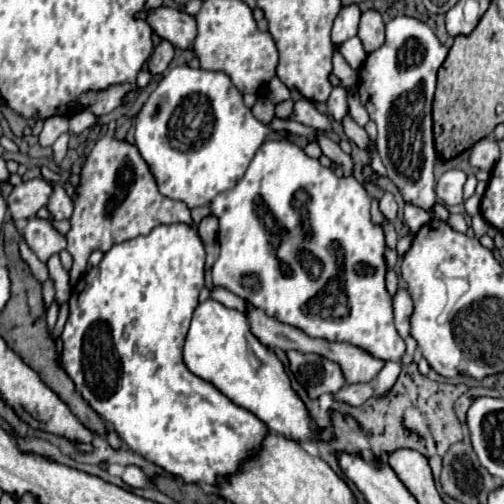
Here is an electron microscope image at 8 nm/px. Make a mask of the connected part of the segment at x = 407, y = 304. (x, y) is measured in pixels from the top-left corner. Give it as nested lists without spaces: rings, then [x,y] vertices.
[[[398,289],[398,293],[394,295],[394,321],[396,321],[398,333],[404,339],[410,335],[412,309],[414,309],[414,303],[412,303],[412,295],[408,293],[408,289]]]

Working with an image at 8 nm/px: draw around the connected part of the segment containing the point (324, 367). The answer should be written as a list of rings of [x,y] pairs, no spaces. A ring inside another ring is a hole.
[[[288,351],[288,359],[294,377],[302,387],[306,387],[310,397],[320,397],[322,393],[338,393],[346,383],[340,365],[328,361],[326,357],[316,353]]]

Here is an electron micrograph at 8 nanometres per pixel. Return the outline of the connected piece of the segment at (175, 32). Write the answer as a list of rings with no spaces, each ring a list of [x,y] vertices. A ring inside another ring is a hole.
[[[158,7],[146,19],[150,27],[178,49],[190,49],[196,39],[196,19],[186,11]]]

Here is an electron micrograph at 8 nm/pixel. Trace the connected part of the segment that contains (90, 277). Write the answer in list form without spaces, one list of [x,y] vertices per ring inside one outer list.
[[[176,223],[176,225],[160,225],[156,229],[152,229],[148,235],[138,235],[134,239],[122,241],[112,245],[110,251],[104,253],[100,265],[96,269],[90,269],[88,273],[84,273],[80,277],[80,281],[76,283],[76,287],[72,289],[70,295],[70,317],[66,321],[66,327],[62,331],[62,363],[66,373],[72,377],[72,381],[76,383],[78,393],[90,403],[90,407],[102,415],[110,425],[114,425],[114,431],[120,435],[120,439],[138,455],[142,455],[146,461],[156,463],[158,467],[162,467],[164,471],[180,477],[186,483],[208,483],[208,485],[218,485],[220,481],[226,481],[230,475],[238,473],[240,467],[244,465],[244,461],[248,457],[254,457],[264,443],[264,437],[268,435],[266,425],[252,415],[250,411],[234,405],[228,397],[224,397],[224,393],[220,393],[212,383],[192,375],[188,371],[188,367],[182,361],[182,347],[184,347],[184,339],[190,327],[190,319],[192,313],[198,305],[198,295],[200,289],[204,287],[204,261],[206,261],[206,253],[204,253],[204,245],[202,239],[198,237],[196,229],[192,229],[190,225],[184,223]]]

